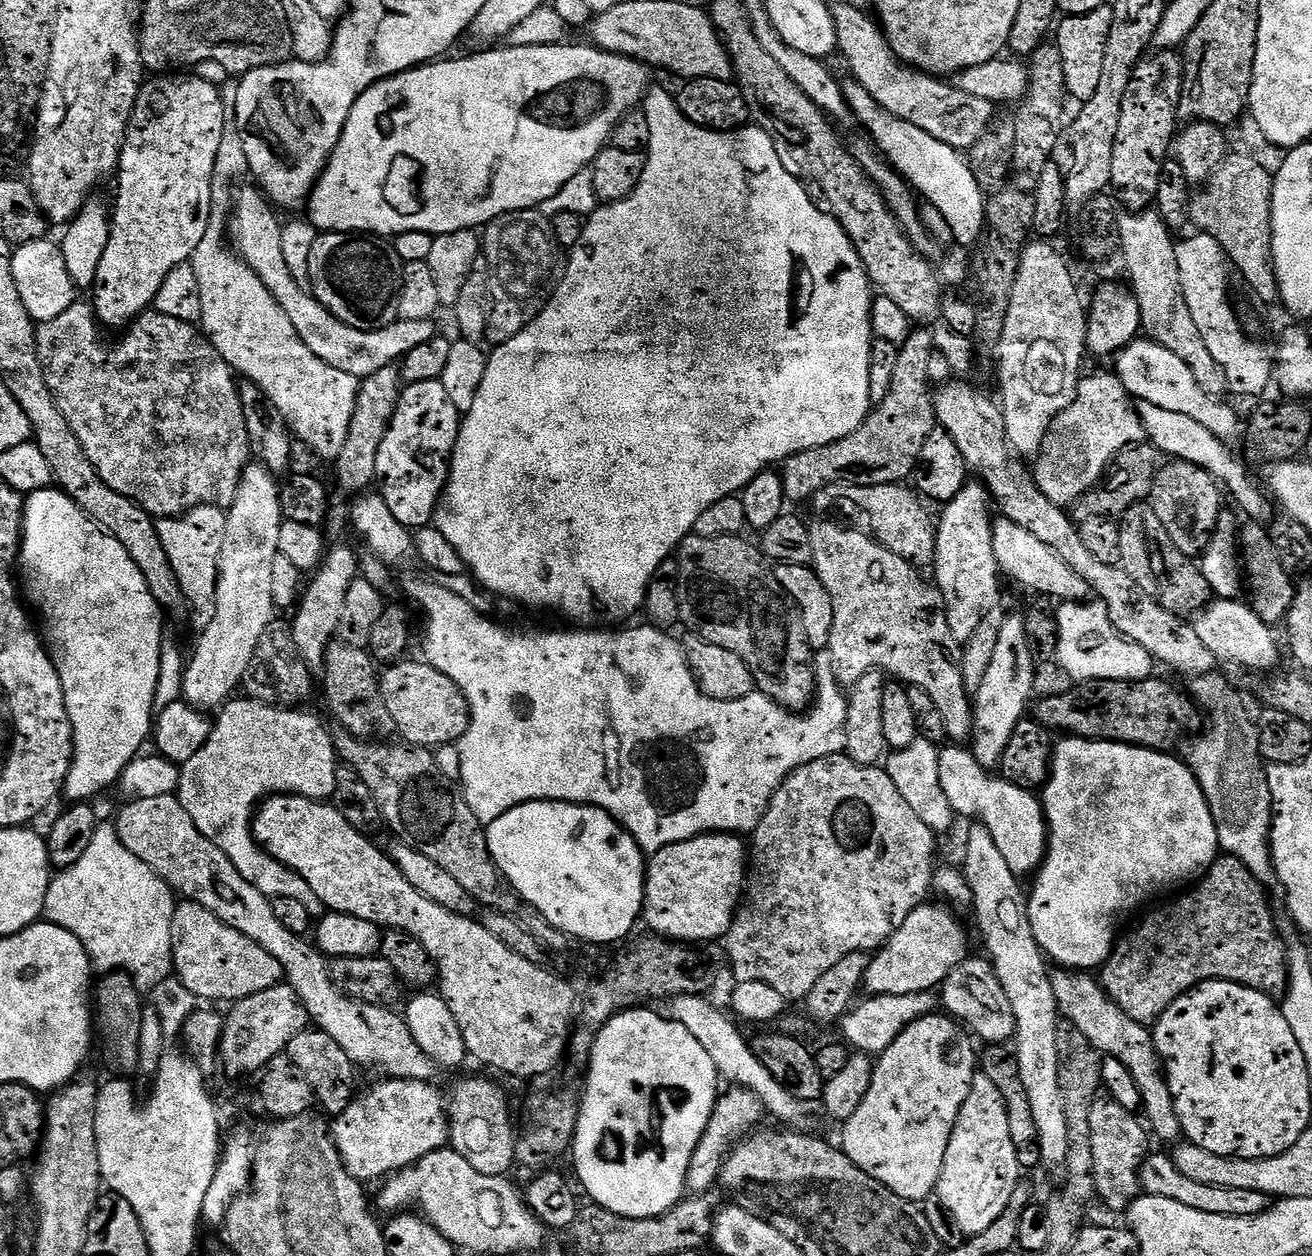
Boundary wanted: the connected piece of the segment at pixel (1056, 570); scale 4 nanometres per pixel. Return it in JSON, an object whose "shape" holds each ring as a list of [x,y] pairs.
{"shape":[[[1000,518],[993,523],[992,533],[996,565],[1007,579],[1009,576],[1017,580],[1022,587],[1040,596],[1053,596],[1056,602],[1084,602],[1089,599],[1090,589],[1085,579],[1070,566],[1066,566],[1066,562],[1062,562],[1062,558],[1058,558],[1058,554],[1054,554],[1046,542],[1034,538],[1030,530],[1022,530],[1022,526]]]}

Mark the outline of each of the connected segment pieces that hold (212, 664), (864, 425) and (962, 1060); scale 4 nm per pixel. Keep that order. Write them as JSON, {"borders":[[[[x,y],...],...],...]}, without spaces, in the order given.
{"borders":[[[[258,462],[249,463],[248,469],[238,482],[238,494],[234,494],[234,502],[226,509],[228,525],[226,526],[226,542],[222,546],[222,554],[218,558],[218,598],[214,618],[210,626],[200,633],[200,641],[196,644],[196,653],[191,653],[184,670],[183,699],[195,709],[219,709],[233,695],[232,692],[241,687],[244,675],[254,658],[254,650],[258,650],[258,642],[262,634],[266,634],[266,626],[277,619],[278,609],[274,602],[274,558],[280,555],[278,550],[278,530],[284,520],[280,505],[280,484],[277,477],[266,471]]],[[[920,326],[909,332],[903,344],[899,345],[898,363],[894,369],[894,382],[890,385],[890,394],[886,399],[869,411],[867,418],[860,423],[858,430],[846,434],[838,442],[830,442],[826,446],[814,446],[814,450],[802,450],[795,456],[788,457],[782,465],[784,481],[784,499],[796,504],[811,501],[826,486],[835,484],[853,484],[854,486],[882,486],[898,484],[908,479],[916,471],[916,463],[922,454],[922,446],[926,446],[926,438],[936,427],[936,411],[932,394],[934,391],[930,378],[930,354],[932,347],[932,328]]],[[[948,1014],[924,1016],[918,1022],[906,1026],[906,1030],[902,1030],[902,1034],[898,1034],[898,1038],[894,1038],[894,1042],[890,1042],[887,1050],[879,1053],[872,1069],[870,1091],[866,1093],[866,1098],[862,1098],[862,1106],[858,1106],[858,1110],[854,1110],[854,1114],[850,1114],[850,1118],[843,1121],[844,1144],[842,1143],[842,1151],[863,1172],[870,1174],[870,1178],[882,1182],[884,1188],[890,1189],[893,1194],[901,1196],[904,1200],[923,1202],[936,1191],[936,1184],[940,1181],[940,1175],[942,1174],[942,1162],[946,1158],[946,1146],[950,1146],[950,1134],[954,1130],[954,1122],[958,1122],[958,1114],[962,1110],[962,1102],[966,1102],[966,1094],[970,1094],[972,1080],[978,1075],[978,1052],[972,1049],[972,1042],[974,1043],[973,1037]]]]}

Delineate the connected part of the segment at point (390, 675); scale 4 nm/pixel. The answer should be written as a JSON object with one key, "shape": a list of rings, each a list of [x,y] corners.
{"shape":[[[405,658],[383,669],[380,677],[382,702],[394,718],[396,732],[407,743],[418,747],[435,749],[442,744],[455,744],[466,734],[472,724],[472,715],[462,690],[442,670],[434,670],[427,662]]]}

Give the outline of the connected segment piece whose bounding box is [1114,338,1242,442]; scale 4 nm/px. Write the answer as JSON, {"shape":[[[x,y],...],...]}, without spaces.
{"shape":[[[1137,338],[1133,340],[1131,344],[1127,344],[1127,346],[1125,346],[1122,351],[1116,353],[1114,357],[1114,363],[1116,363],[1116,368],[1114,367],[1114,375],[1117,376],[1117,378],[1122,382],[1124,386],[1126,386],[1128,392],[1131,393],[1131,395],[1137,401],[1146,404],[1153,404],[1154,406],[1162,406],[1162,410],[1170,410],[1177,414],[1187,414],[1190,418],[1194,418],[1194,422],[1199,422],[1202,426],[1206,426],[1206,430],[1210,430],[1210,434],[1214,434],[1220,440],[1223,440],[1225,442],[1233,442],[1232,440],[1236,440],[1239,438],[1240,424],[1242,428],[1242,416],[1240,420],[1239,414],[1236,413],[1235,410],[1227,404],[1227,399],[1218,396],[1212,396],[1209,394],[1209,392],[1204,390],[1202,386],[1198,384],[1198,378],[1194,378],[1194,373],[1190,370],[1190,366],[1186,366],[1186,362],[1182,362],[1182,358],[1178,358],[1178,354],[1173,354],[1172,351],[1166,350],[1166,346],[1162,346],[1158,342],[1154,342],[1153,340],[1149,340],[1147,338]]]}

